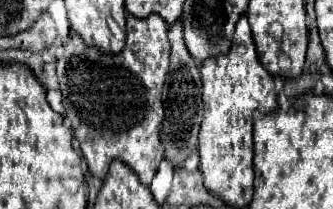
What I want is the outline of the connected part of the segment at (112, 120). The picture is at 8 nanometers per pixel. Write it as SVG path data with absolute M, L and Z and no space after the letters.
M161 16L133 18L127 26L127 46L121 54L101 54L97 48L85 46L77 34L71 34L57 62L57 76L63 92L65 118L69 120L89 172L103 180L113 160L121 160L149 186L159 162L163 146L159 130L163 122L161 92L169 70L167 24Z

